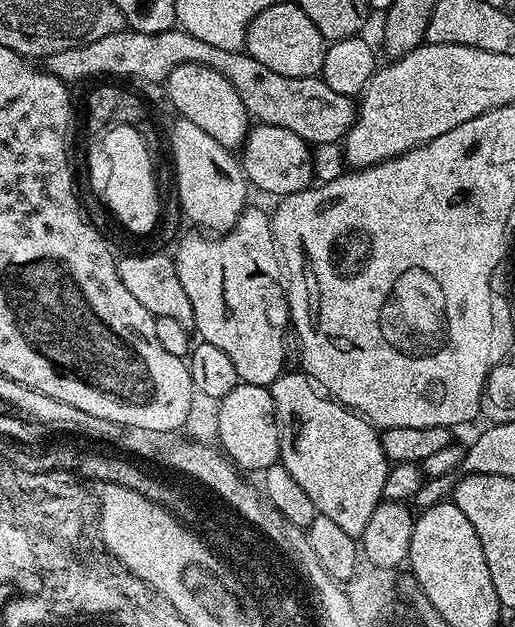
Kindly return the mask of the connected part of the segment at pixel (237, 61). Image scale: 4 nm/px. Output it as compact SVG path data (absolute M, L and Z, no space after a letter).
M178 26L160 34L144 34L129 30L113 32L104 38L96 38L96 42L88 42L80 46L72 46L68 50L60 50L56 54L45 57L44 60L46 71L52 73L56 78L66 81L70 86L74 86L77 80L88 79L89 76L104 76L100 78L139 76L142 80L165 82L168 74L172 74L172 70L176 70L176 66L184 66L185 64L203 64L220 74L224 74L224 78L228 78L228 82L232 82L236 94L240 94L240 102L244 102L246 111L257 123L268 126L284 126L284 130L292 130L292 134L300 134L300 138L304 138L311 146L329 146L328 144L334 143L337 145L354 124L355 101L344 94L336 94L336 90L332 90L332 86L325 84L318 76L288 78L284 74L276 74L276 70L268 70L268 66L264 66L264 62L256 62L256 58L242 52L220 50L218 46L208 46L208 42L200 42L200 38L183 32Z

